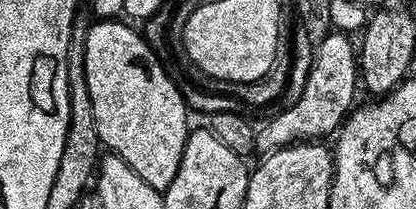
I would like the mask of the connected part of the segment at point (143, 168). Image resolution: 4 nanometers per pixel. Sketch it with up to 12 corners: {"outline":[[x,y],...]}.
{"outline":[[127,22],[84,50],[101,144],[150,189],[178,177],[190,108]]}

